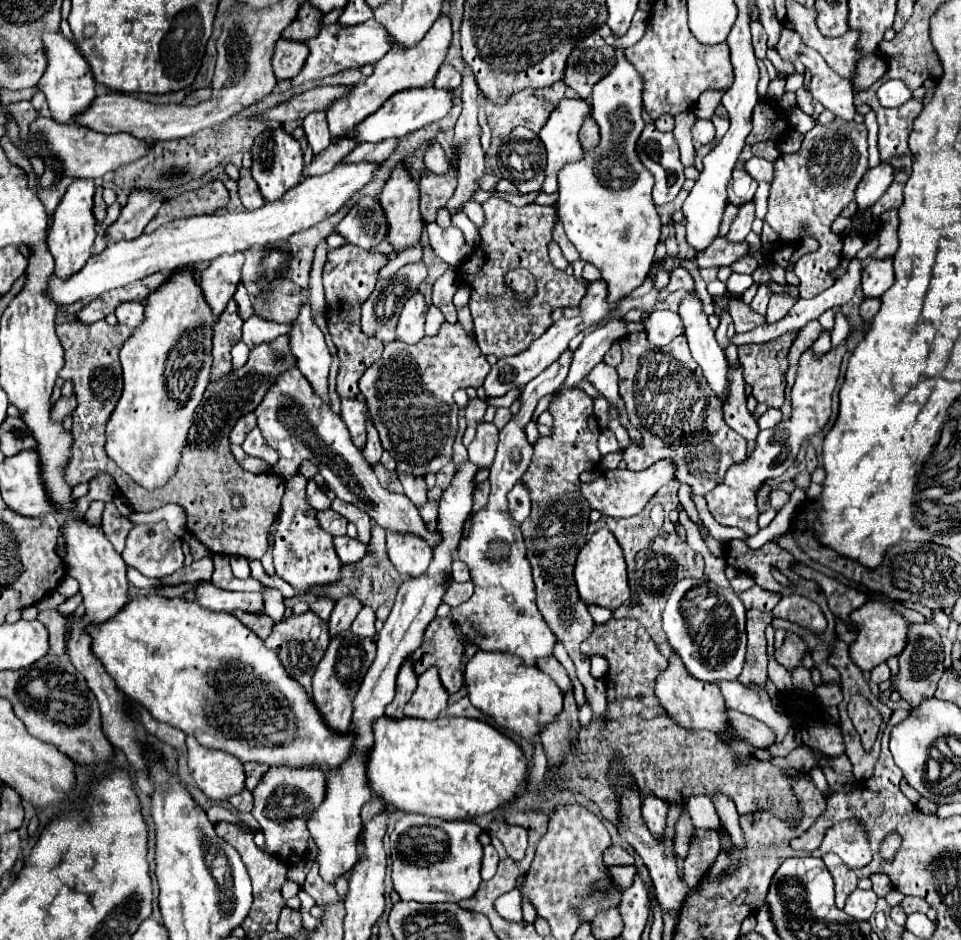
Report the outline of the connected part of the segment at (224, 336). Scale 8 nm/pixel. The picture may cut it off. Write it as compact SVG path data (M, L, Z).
M231 299L223 317L213 325L213 369L211 383L217 383L223 375L231 371L231 349L241 339L243 319L239 317L239 307Z

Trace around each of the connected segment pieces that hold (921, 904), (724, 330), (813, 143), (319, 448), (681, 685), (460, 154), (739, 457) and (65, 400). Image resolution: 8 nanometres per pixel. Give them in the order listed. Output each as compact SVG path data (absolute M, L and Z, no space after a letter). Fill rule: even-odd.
M906 896L903 899L903 910L906 915L911 915L911 913L927 913L929 911L929 903L927 901L923 901L923 899L919 899L919 897L914 896Z
M723 309L721 311L721 315L719 315L719 319L721 319L721 323L719 323L719 327L717 327L717 331L715 331L715 337L717 337L717 341L719 341L719 345L725 349L727 345L729 345L729 339L733 337L733 333L735 333L735 329L733 329L733 321L731 321L731 317L729 317L729 313L727 313L727 309Z
M835 119L829 125L815 125L803 139L803 145L795 153L783 153L775 161L775 181L769 191L769 211L765 215L765 223L771 225L771 229L779 235L783 245L789 247L801 247L805 237L813 237L819 243L817 251L801 255L797 261L797 277L801 281L801 297L811 299L825 289L833 285L833 277L829 275L831 269L835 269L841 261L841 249L843 249L843 237L839 233L833 233L831 225L841 215L843 207L855 199L855 189L861 181L861 177L867 171L867 127L861 123L847 123Z
M291 369L277 379L277 383L263 397L261 405L255 409L255 415L263 439L279 453L279 465L273 467L277 475L291 477L291 473L297 473L301 461L307 459L317 465L319 475L325 479L335 497L357 505L383 529L393 533L413 533L425 539L429 547L443 541L437 531L429 531L423 525L419 511L405 495L381 489L371 465L353 445L347 425L327 405L323 405L315 393L311 393L311 385L307 385L307 379L299 373L299 369Z
M671 653L667 669L657 677L655 695L657 695L659 703L667 709L667 713L671 713L671 717L675 717L675 721L679 721L679 725L683 725L687 729L725 731L727 735L735 737L731 733L731 729L727 729L727 717L723 717L725 703L723 703L723 697L721 697L717 685L691 677L691 673L687 673L687 669L677 653Z
M465 71L463 73L463 83L461 83L461 101L463 101L463 111L457 119L457 125L455 125L455 135L453 135L453 151L455 151L455 157L457 157L457 177L459 177L459 185L457 185L457 191L453 193L451 201L447 203L447 209L453 213L457 207L461 207L465 201L471 199L471 193L475 189L479 189L477 185L477 179L483 175L483 167L485 167L485 153L481 149L481 125L477 121L477 109L479 109L479 87L473 79L473 73L471 71Z
M629 333L627 337L623 337L621 347L623 347L623 361L617 365L619 393L629 413L631 425L637 431L641 431L641 437L643 437L639 445L631 441L631 445L623 451L623 459L627 461L629 469L641 471L663 457L671 457L673 461L679 461L677 479L681 483L687 483L695 495L707 495L715 485L723 481L727 469L733 463L741 463L747 459L747 441L743 441L743 437L739 437L723 421L723 409L719 405L719 399L715 397L715 393L711 393L711 387L707 385L707 381L703 381L701 369L695 365L695 359L691 357L687 337L680 335L667 347L659 349L647 341L647 335Z
M65 381L65 385L61 389L61 399L51 409L51 419L61 423L67 415L71 415L75 411L75 407L77 407L77 401L73 395L73 385L71 385L71 381Z

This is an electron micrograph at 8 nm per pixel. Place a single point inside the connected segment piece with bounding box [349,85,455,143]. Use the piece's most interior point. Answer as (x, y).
(409, 110)

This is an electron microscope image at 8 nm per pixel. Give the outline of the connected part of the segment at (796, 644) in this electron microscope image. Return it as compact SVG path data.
M787 633L787 639L785 639L781 651L775 653L775 659L777 659L783 667L787 667L787 669L791 671L793 667L799 667L803 653L807 653L807 649L805 649L805 643L799 639L799 635Z

